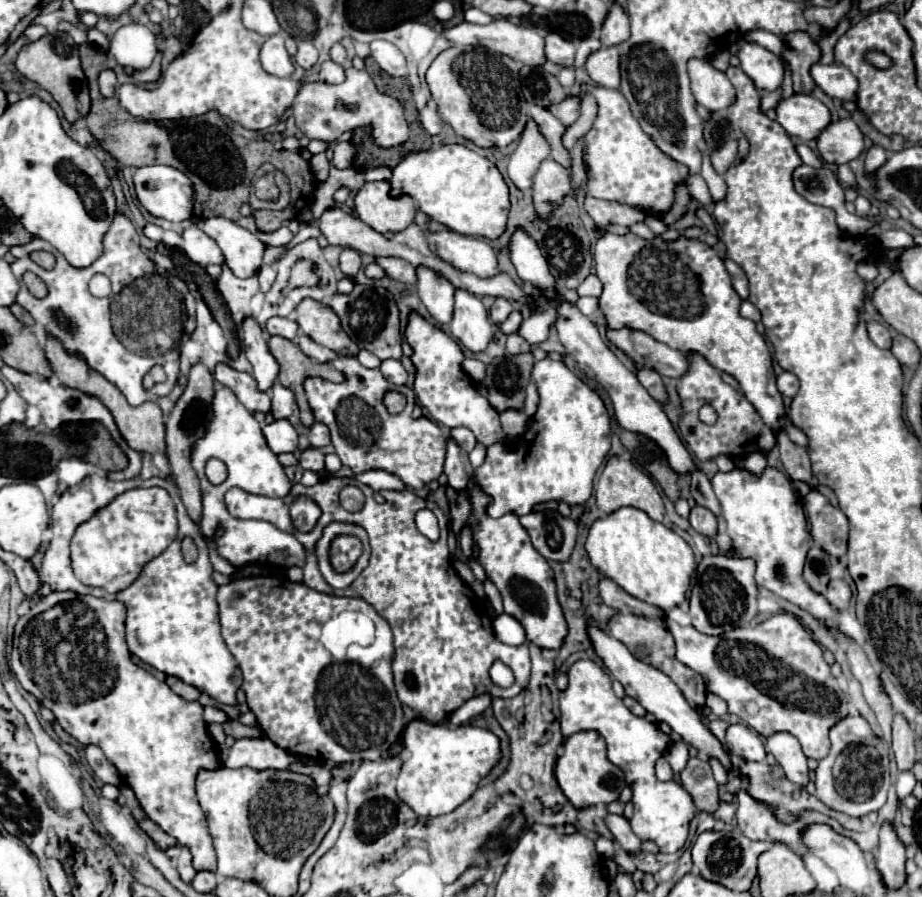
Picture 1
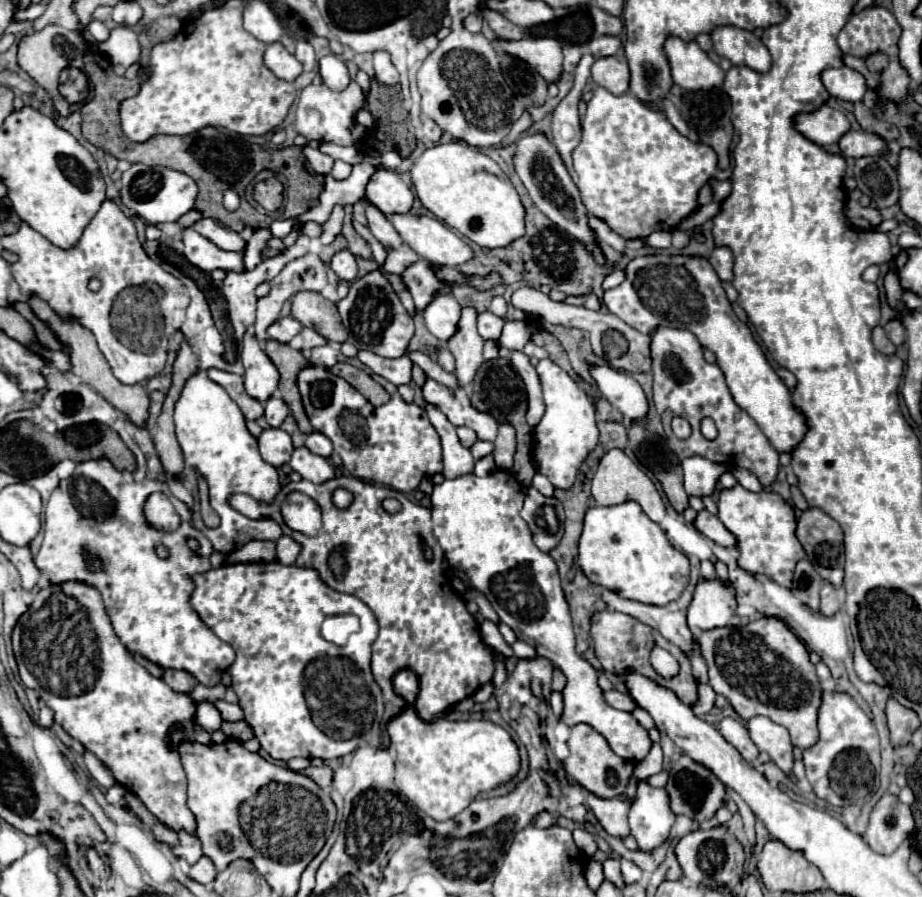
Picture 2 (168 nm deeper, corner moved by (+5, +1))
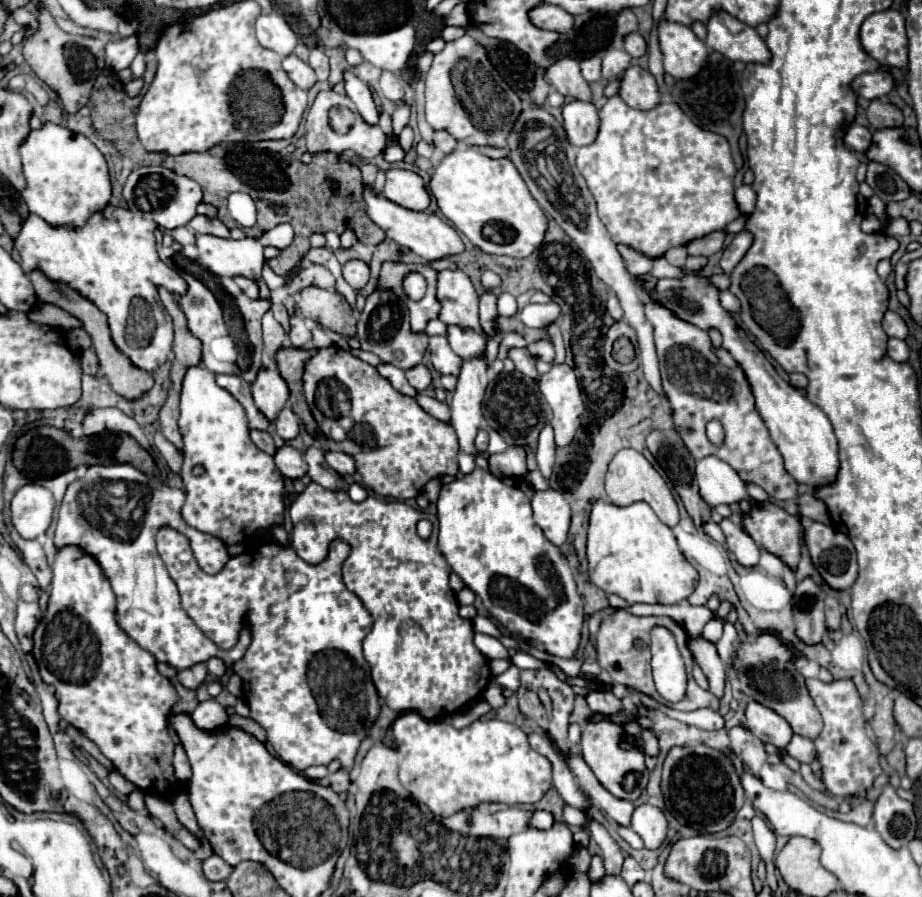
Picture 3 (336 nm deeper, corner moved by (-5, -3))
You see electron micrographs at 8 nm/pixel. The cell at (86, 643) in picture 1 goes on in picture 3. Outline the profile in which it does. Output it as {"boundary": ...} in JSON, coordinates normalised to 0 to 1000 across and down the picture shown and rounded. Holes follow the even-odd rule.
{"boundary":[[[82,608],[65,610],[61,616],[61,625],[56,630],[59,643],[54,652],[54,670],[52,681],[46,688],[43,697],[37,703],[37,732],[43,744],[43,753],[48,761],[56,761],[61,768],[61,777],[65,781],[63,795],[69,804],[87,813],[95,824],[100,824],[106,835],[124,851],[126,860],[132,862],[139,871],[143,871],[156,884],[182,886],[187,880],[197,877],[187,857],[187,839],[189,828],[184,824],[180,799],[191,786],[191,768],[187,761],[176,755],[169,746],[169,735],[148,719],[126,692],[126,663],[119,654],[117,643],[104,628],[100,619],[89,614]]]}

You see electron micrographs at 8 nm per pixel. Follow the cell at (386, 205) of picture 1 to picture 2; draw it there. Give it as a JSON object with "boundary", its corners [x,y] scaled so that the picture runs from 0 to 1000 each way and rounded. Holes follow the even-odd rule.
{"boundary":[[[410,188],[397,206],[395,222],[410,231],[416,240],[432,240],[445,235],[449,215],[432,193]]]}

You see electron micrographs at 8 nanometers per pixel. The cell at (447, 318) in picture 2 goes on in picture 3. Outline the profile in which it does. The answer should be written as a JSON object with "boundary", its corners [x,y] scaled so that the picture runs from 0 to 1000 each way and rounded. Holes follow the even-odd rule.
{"boundary":[[[486,365],[486,380],[492,394],[505,402],[523,398],[527,394],[527,378],[518,371],[512,371],[512,367]]]}

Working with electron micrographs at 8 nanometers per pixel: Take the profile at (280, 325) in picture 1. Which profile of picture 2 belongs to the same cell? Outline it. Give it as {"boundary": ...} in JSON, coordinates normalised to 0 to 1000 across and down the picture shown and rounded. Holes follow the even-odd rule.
{"boundary":[[[304,353],[302,358],[297,358],[291,365],[291,376],[299,378],[304,382],[312,382],[325,369],[328,369],[328,362],[321,356],[317,356],[317,353]]]}

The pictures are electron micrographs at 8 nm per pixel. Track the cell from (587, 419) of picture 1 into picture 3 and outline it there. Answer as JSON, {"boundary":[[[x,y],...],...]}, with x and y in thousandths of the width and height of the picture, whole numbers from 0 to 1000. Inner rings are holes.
{"boundary":[[[614,405],[601,407],[584,423],[584,431],[601,460],[599,476],[603,496],[616,496],[629,476],[629,465],[633,460],[633,440],[623,411]]]}

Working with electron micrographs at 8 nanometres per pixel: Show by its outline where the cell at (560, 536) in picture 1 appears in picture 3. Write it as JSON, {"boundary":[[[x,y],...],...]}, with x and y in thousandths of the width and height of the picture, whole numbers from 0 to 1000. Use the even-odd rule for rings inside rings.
{"boundary":[[[601,545],[581,547],[577,556],[579,579],[590,592],[592,601],[601,608],[610,608],[618,588],[618,563],[616,559]]]}

